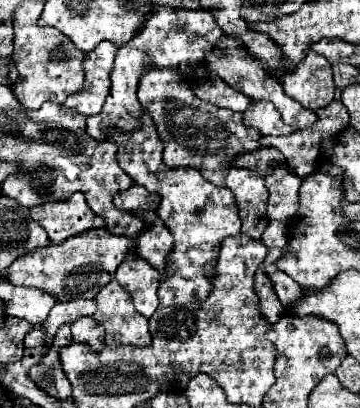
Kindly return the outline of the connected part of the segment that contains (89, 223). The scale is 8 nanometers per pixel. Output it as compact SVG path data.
M75 193L69 201L49 201L47 205L35 207L31 209L31 217L49 233L51 243L63 243L81 231L105 227L103 217L91 211L83 193Z

